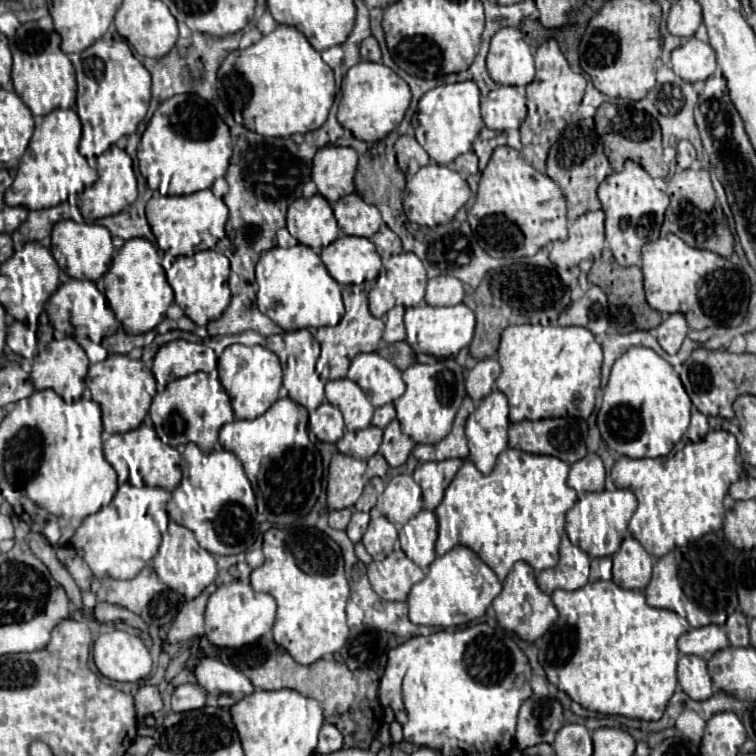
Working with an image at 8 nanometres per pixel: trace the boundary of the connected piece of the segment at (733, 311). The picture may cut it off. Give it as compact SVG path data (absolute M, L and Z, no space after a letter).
M667 234L641 248L645 294L651 308L661 314L679 312L693 330L707 326L739 326L747 312L749 280L741 268L709 250L687 246L675 234Z

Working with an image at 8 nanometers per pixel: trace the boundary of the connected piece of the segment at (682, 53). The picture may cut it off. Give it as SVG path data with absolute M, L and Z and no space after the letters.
M689 38L683 46L671 52L673 72L685 82L707 80L715 72L715 52L707 42Z

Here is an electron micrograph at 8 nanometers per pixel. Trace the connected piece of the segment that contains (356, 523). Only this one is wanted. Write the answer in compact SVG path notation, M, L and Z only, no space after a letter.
M353 512L351 522L349 522L349 526L347 526L347 536L349 536L349 540L357 544L357 542L363 538L363 534L365 534L367 524L369 524L369 514L367 514L367 512Z

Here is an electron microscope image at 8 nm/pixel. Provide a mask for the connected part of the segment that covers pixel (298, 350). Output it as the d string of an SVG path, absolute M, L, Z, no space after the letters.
M295 330L295 332L285 332L285 334L273 334L265 338L267 348L273 350L283 366L283 386L289 392L289 398L301 406L305 406L307 410L317 408L323 398L325 398L325 382L319 378L319 374L315 372L315 362L319 358L319 344L313 338L313 334L309 330Z

